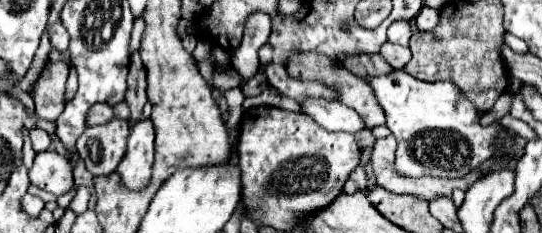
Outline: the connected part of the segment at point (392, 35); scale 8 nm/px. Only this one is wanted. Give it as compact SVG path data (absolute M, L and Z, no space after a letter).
M397 21L395 25L391 25L389 29L389 41L391 43L399 43L403 47L409 45L409 39L411 39L411 25L405 23L405 21Z

